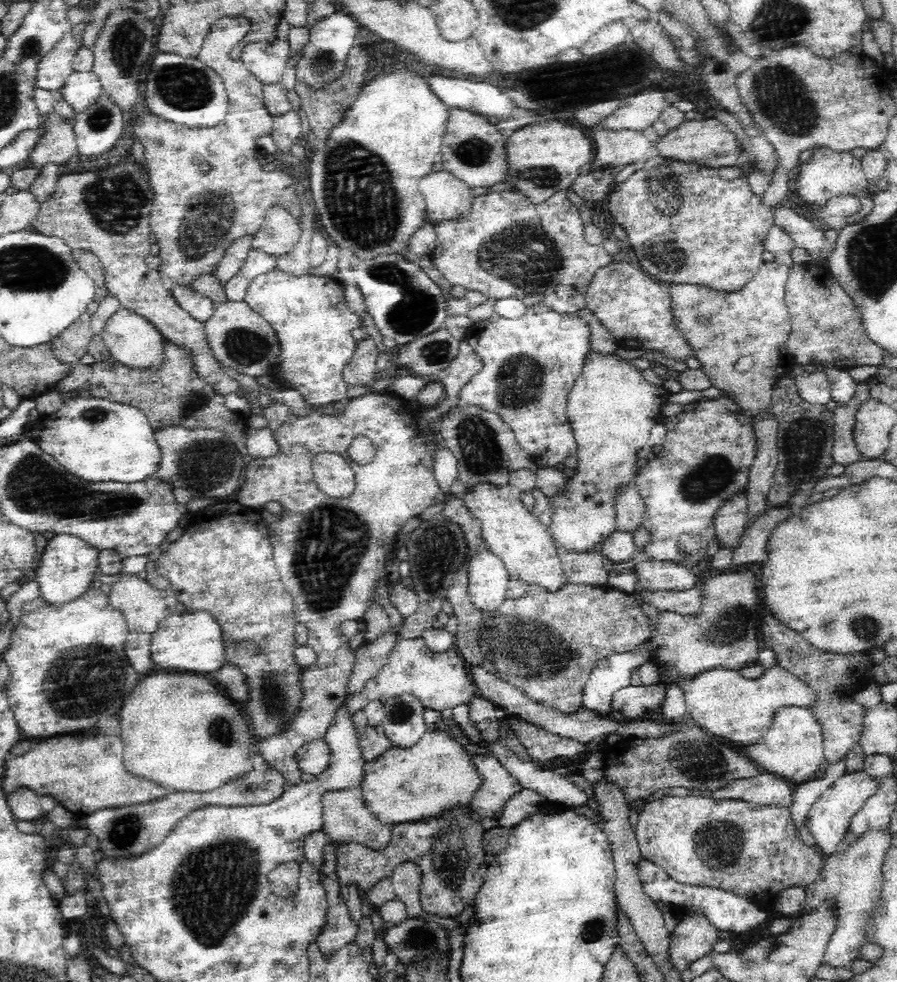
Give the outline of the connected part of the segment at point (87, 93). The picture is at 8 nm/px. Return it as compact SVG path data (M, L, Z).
M93 70L74 71L67 76L64 86L58 92L74 113L80 113L98 100L102 92L101 81Z

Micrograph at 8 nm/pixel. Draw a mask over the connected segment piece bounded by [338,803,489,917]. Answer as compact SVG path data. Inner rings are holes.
M458 803L448 807L438 815L414 819L391 826L391 839L381 849L364 846L358 842L341 842L338 845L338 873L344 886L356 884L365 891L370 891L378 882L389 876L400 864L413 864L419 872L418 894L421 907L442 917L458 916L462 910L472 904L475 894L482 886L489 867L486 861L487 852L483 846L484 826L472 815L472 807L468 803Z

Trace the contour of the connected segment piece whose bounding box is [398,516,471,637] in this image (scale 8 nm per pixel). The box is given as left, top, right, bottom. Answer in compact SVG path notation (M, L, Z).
M440 517L434 520L421 520L420 524L406 537L408 563L411 566L411 589L418 597L419 608L403 621L398 633L402 637L421 636L421 632L432 626L436 616L443 612L444 602L449 602L448 593L457 582L458 574L465 568L471 556L464 525L450 518Z

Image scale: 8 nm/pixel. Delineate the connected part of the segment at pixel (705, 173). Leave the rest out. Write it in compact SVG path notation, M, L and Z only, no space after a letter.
M660 157L647 159L647 161L637 168L636 172L623 184L615 185L609 196L609 211L612 217L626 231L626 240L632 246L634 254L639 260L639 264L646 269L646 272L657 281L671 284L699 284L716 290L734 292L740 290L753 276L757 270L765 263L763 236L766 231L775 224L773 213L765 202L762 195L755 194L750 188L750 182L746 174L733 180L722 179L718 175L718 169L698 163L678 162L677 160L662 160Z

